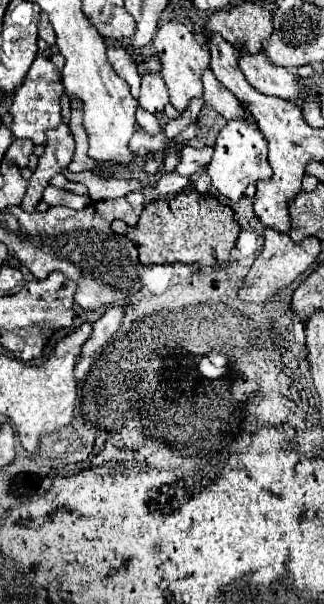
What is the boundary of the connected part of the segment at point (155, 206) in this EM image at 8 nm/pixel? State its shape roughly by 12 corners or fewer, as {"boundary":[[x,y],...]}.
{"boundary":[[186,187],[112,231],[140,263],[226,263],[234,211]]}

